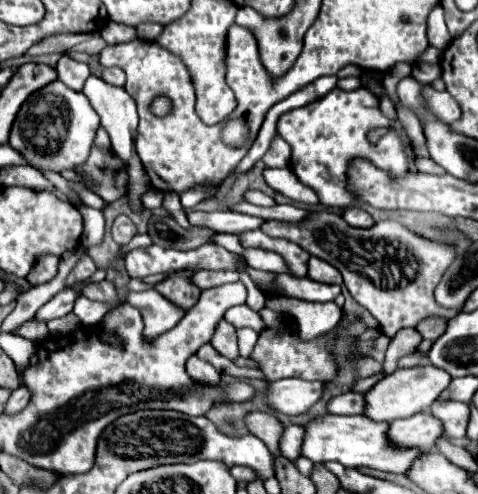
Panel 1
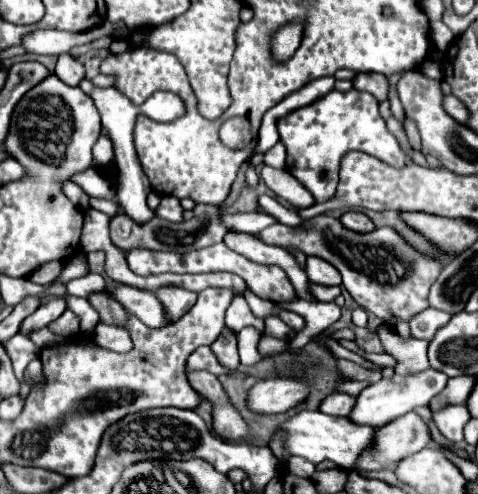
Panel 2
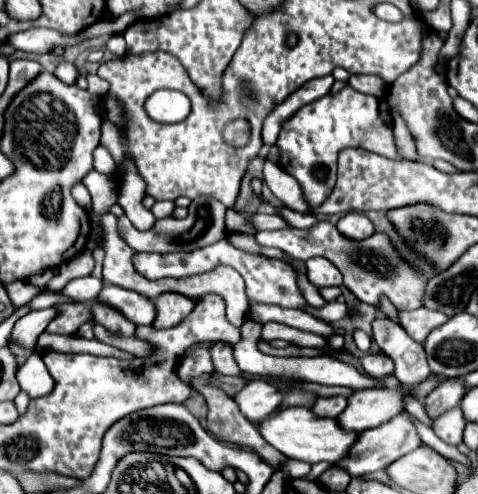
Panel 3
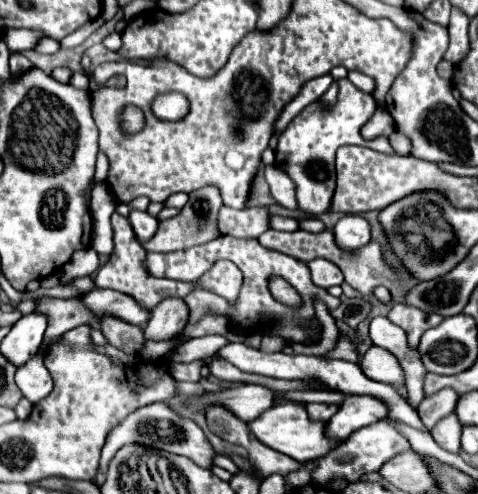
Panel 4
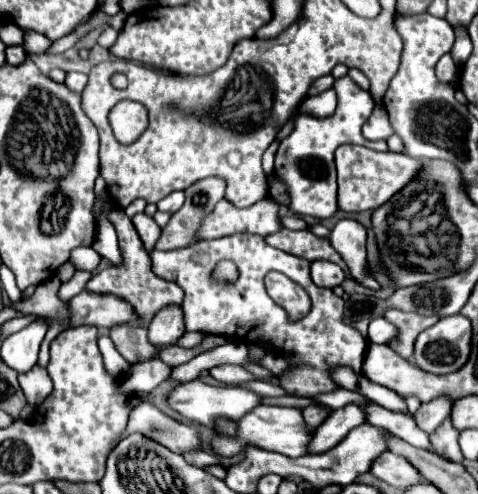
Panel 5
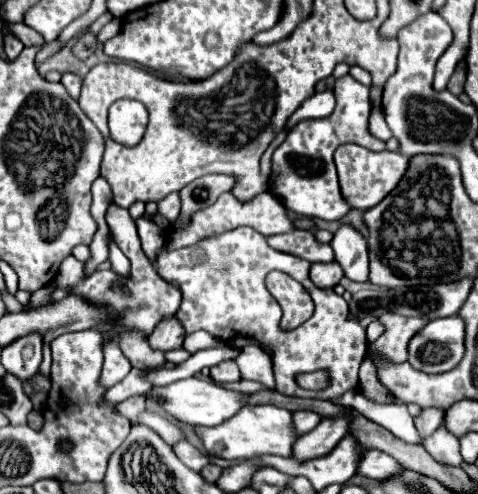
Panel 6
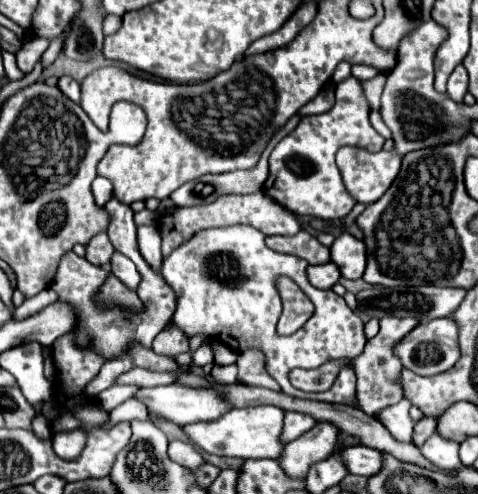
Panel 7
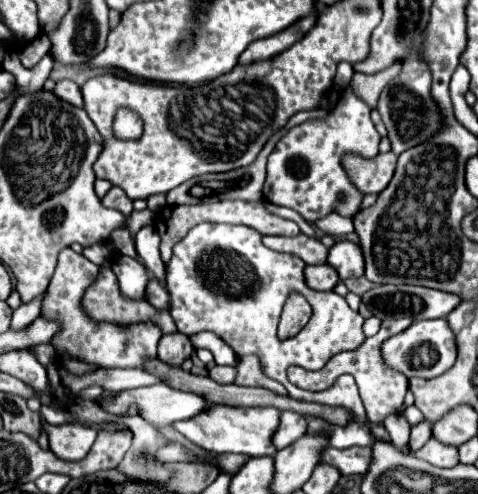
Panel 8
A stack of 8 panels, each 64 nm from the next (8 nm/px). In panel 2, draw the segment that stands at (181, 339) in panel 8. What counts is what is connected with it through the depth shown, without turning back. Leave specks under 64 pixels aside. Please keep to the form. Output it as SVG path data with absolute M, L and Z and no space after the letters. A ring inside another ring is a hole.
M160 288L156 292L156 296L164 306L164 312L168 316L168 324L182 318L196 304L196 294L182 290L182 288Z

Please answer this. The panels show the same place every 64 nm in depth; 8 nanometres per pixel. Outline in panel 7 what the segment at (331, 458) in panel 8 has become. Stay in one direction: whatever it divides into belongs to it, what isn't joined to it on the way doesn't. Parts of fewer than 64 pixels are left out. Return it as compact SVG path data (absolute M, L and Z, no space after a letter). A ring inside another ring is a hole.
M362 444L352 446L352 448L344 448L340 452L340 458L350 474L358 474L358 476L366 476L366 478L376 474L380 470L380 464L382 464L380 452L374 448L362 446Z

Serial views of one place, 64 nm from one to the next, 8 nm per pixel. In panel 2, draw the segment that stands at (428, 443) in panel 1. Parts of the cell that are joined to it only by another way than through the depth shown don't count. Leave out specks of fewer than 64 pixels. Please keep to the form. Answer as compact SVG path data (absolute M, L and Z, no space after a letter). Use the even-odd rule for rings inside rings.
M408 412L374 430L372 448L364 450L356 460L356 472L392 468L398 460L426 448L430 442L428 426L420 416Z

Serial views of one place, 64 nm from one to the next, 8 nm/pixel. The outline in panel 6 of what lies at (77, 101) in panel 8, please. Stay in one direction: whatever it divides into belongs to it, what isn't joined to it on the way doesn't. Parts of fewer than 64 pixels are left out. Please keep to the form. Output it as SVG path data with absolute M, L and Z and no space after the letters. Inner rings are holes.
M64 74L62 76L62 84L64 88L70 92L70 96L76 100L80 96L80 86L82 86L82 78L76 74Z

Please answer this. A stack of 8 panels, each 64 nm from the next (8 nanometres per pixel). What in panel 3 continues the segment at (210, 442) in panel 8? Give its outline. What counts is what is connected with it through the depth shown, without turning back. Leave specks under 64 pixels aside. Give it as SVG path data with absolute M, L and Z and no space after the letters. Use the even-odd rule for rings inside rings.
M282 408L282 410L274 412L272 416L268 416L264 422L260 422L258 432L270 446L278 448L288 458L302 460L308 464L322 462L322 460L334 464L336 460L346 456L348 448L358 438L356 432L344 432L338 428L336 420L318 418L308 408Z

